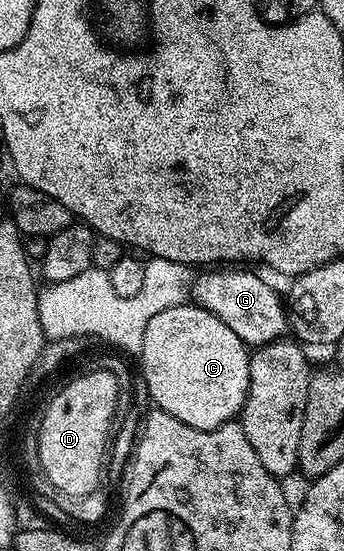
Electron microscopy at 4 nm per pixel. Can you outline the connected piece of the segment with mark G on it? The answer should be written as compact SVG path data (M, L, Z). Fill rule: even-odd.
M224 266L219 270L201 271L204 273L201 276L199 273L192 282L191 303L226 322L226 326L230 326L230 330L234 330L234 334L238 334L238 338L242 338L242 342L249 346L281 339L289 331L288 313L281 294L279 296L262 277L236 268L239 267Z

